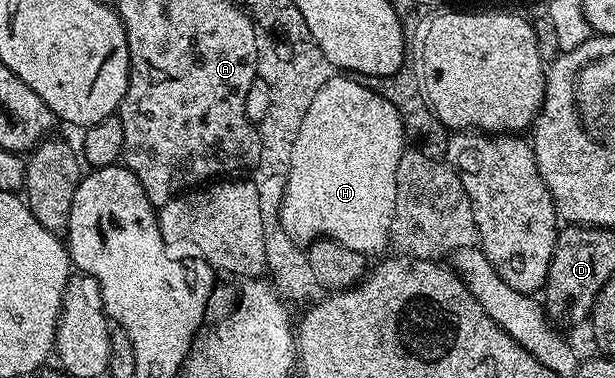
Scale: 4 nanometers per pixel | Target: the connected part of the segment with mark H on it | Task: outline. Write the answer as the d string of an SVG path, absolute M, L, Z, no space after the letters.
M336 73L327 84L326 90L323 90L319 98L315 99L314 106L310 110L309 119L304 121L300 131L298 146L293 148L291 168L288 170L290 187L286 188L283 193L283 200L280 201L278 226L283 233L289 236L293 243L298 245L307 245L316 239L325 238L339 242L344 247L357 251L357 253L374 257L386 245L387 241L390 241L392 236L392 227L394 225L393 180L395 179L398 163L405 157L405 151L403 151L405 136L401 125L401 117L397 113L397 109L389 101L385 101L385 97L378 96L372 89L365 89L359 83L358 78L348 77L343 73Z

